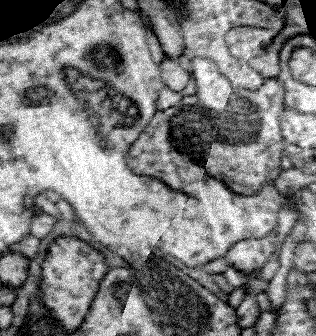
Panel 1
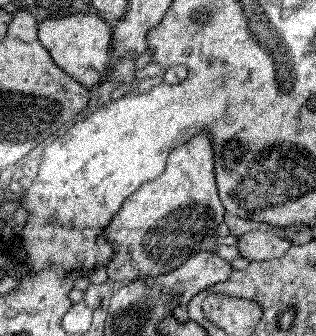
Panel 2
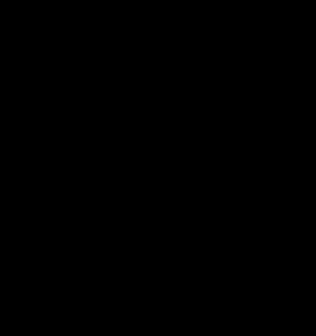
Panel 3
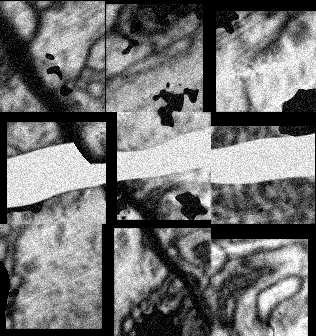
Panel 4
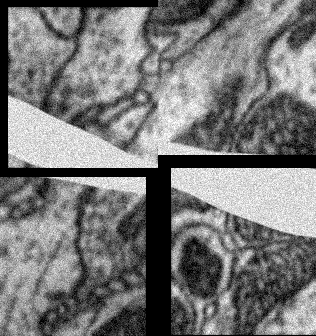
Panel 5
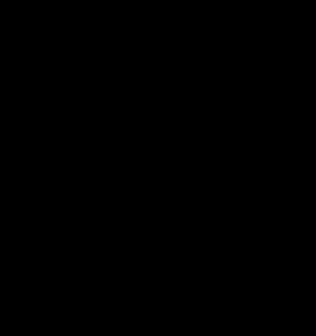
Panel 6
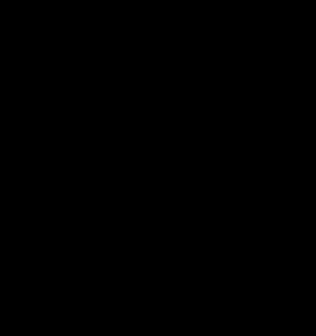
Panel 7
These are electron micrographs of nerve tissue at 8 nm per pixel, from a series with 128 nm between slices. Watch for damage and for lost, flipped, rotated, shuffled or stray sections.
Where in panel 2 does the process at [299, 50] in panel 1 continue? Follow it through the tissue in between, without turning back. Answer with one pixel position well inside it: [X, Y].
[140, 305]

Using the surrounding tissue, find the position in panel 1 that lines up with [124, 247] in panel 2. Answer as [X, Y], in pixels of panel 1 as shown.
[251, 157]

